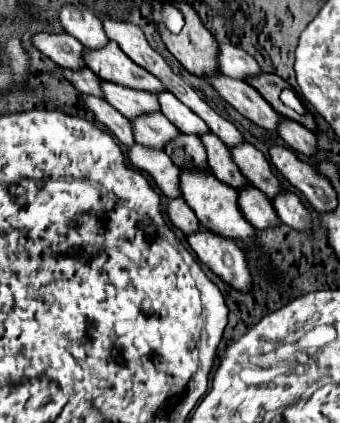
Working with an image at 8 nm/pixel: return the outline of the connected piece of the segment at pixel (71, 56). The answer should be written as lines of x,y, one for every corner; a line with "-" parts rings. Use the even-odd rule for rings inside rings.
40,32
32,36
32,44
46,54
48,58
52,58
56,64
60,64
62,68
86,68
84,62
84,46
70,34
48,34
48,32

